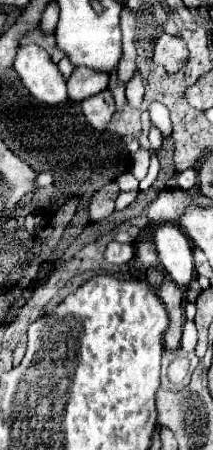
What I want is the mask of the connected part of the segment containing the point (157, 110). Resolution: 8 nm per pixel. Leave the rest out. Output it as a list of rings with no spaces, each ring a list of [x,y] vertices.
[[[150,102],[148,112],[150,112],[150,122],[162,132],[162,136],[168,136],[172,132],[168,108],[164,104],[160,104],[160,102]]]

